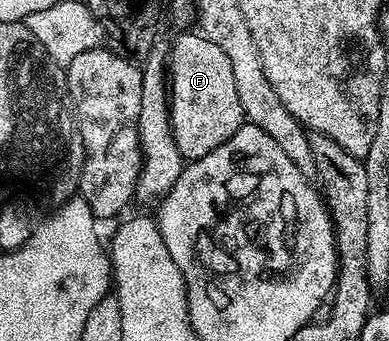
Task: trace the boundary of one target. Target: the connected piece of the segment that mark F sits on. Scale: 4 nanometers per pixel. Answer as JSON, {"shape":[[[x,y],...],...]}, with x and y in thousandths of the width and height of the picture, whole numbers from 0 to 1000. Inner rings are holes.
{"shape":[[[463,100],[452,126],[440,126],[429,226],[437,232],[432,323],[445,411],[473,469],[501,469],[550,446],[550,434],[586,416],[591,399],[630,367],[591,176],[581,176],[581,152],[571,152],[560,129],[540,129],[522,100]]]}

